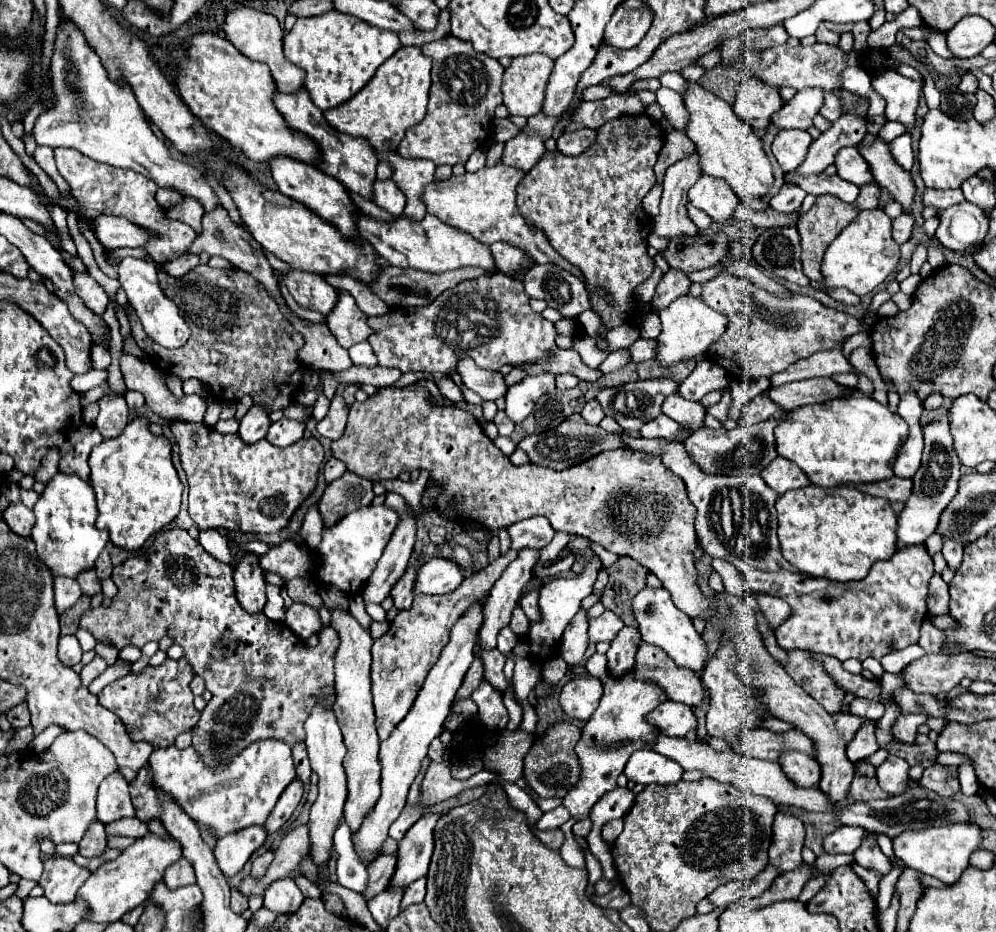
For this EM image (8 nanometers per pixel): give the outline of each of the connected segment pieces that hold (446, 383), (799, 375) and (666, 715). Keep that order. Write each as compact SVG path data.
M433 374L433 376L435 376L435 380L437 380L439 390L441 390L447 398L451 398L453 402L464 401L461 390L459 390L459 386L457 386L449 376L443 376L443 374Z
M845 340L837 342L837 346L831 350L819 350L817 354L813 354L809 358L793 362L787 370L773 374L771 384L779 386L785 382L805 380L805 378L813 378L813 376L835 376L835 374L853 372L853 366L843 356L843 344L845 344Z
M663 702L659 710L651 712L651 722L659 724L665 736L687 736L687 732L697 730L697 718L691 706L679 704L679 702Z

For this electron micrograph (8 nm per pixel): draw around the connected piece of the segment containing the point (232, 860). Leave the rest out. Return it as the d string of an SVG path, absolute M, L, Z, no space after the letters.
M249 826L245 830L237 830L235 834L227 834L217 842L215 858L225 876L237 874L249 856L265 842L267 828L261 826Z

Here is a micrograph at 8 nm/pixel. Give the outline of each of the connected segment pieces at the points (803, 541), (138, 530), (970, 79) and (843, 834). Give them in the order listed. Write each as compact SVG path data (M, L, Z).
M807 486L803 490L791 490L777 500L777 518L779 518L779 542L781 552L787 562L805 574L823 576L837 582L863 580L871 566L879 560L889 560L897 548L897 516L891 504L883 498L873 498L859 492L857 488L837 486L837 488L819 488Z
M135 418L133 422L127 424L121 436L103 440L99 446L95 446L89 456L89 466L91 466L91 486L95 490L97 510L99 510L97 526L109 530L111 542L117 548L123 548L127 552L137 552L147 542L149 536L163 530L179 514L183 486L171 464L171 444L165 436L153 436L149 432L147 418Z
M971 72L963 74L963 78L961 78L961 82L959 82L959 90L975 94L975 92L977 92L977 88L979 88L979 80L977 80L977 76L975 76L975 74L971 74Z
M841 826L839 830L835 830L825 838L825 850L829 854L837 854L837 852L853 854L863 844L865 838L871 838L871 832L859 826Z

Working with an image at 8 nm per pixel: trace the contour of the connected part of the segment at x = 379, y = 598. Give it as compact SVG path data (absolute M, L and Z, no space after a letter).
M387 492L385 494L385 506L391 506L399 512L399 526L395 528L383 556L379 558L377 562L377 568L375 572L371 574L371 578L367 580L367 586L363 588L363 600L365 602L371 602L371 604L383 604L383 600L391 594L393 586L397 584L397 580L403 576L403 572L407 570L407 564L409 564L409 558L413 554L413 546L415 546L415 538L417 538L417 518L413 512L409 512L409 504L405 502L405 498L401 498L401 494L395 494L395 492Z

